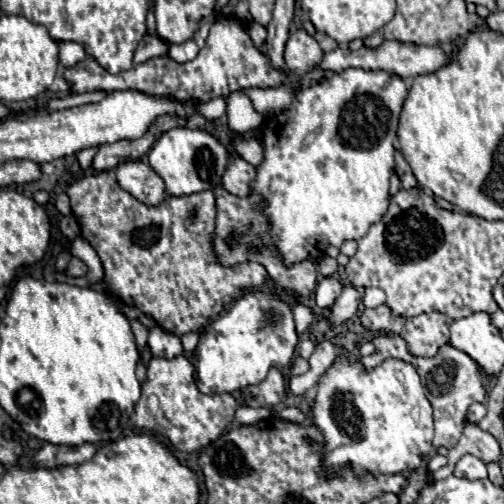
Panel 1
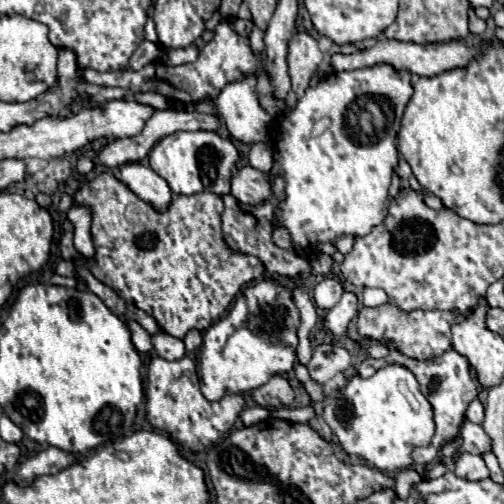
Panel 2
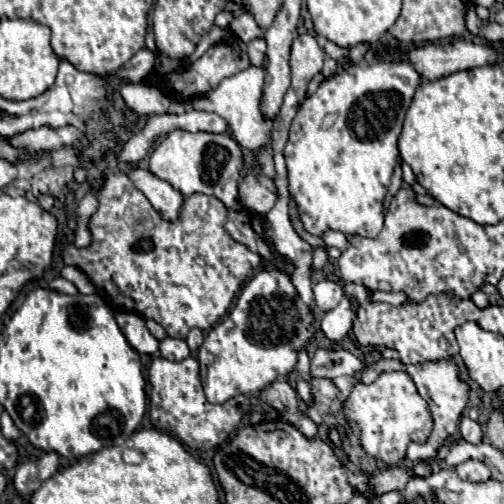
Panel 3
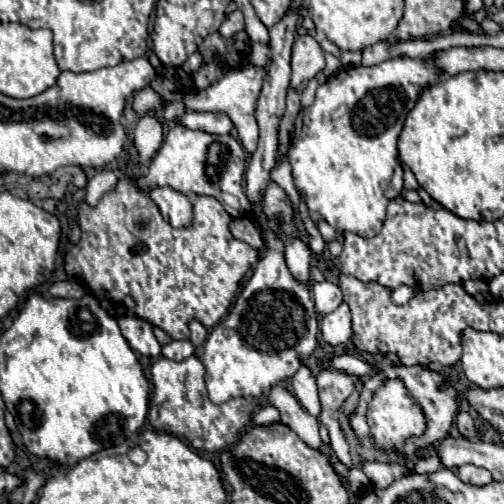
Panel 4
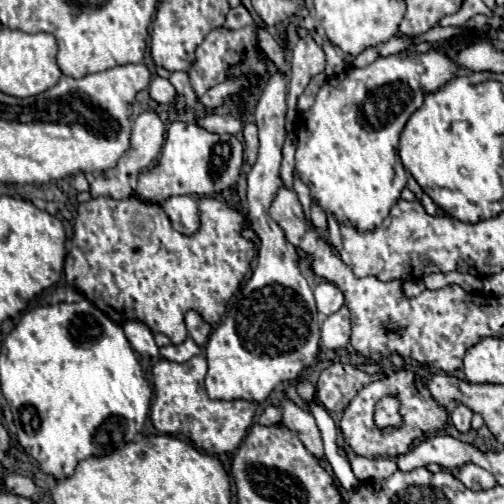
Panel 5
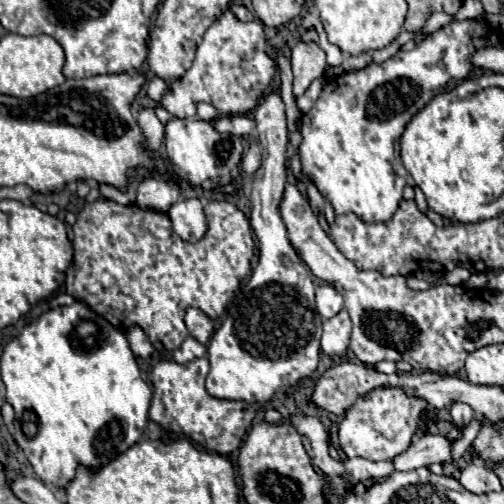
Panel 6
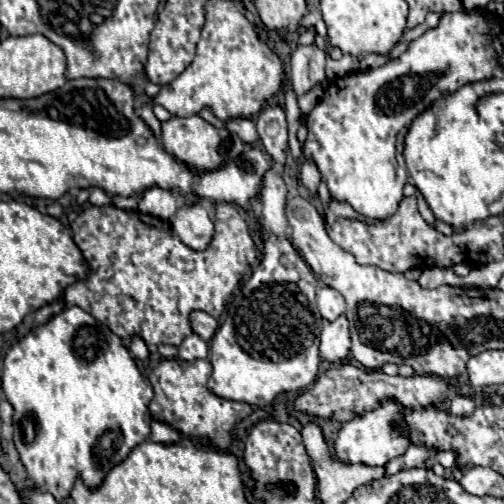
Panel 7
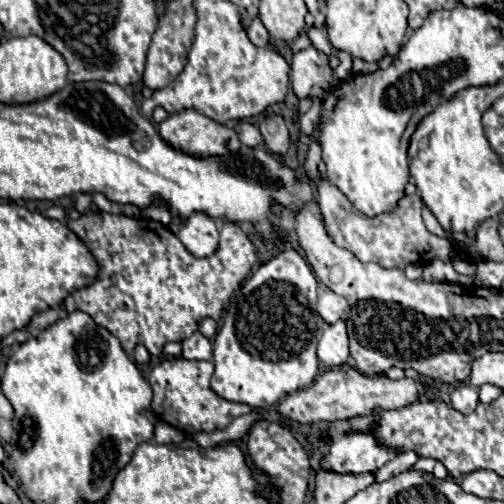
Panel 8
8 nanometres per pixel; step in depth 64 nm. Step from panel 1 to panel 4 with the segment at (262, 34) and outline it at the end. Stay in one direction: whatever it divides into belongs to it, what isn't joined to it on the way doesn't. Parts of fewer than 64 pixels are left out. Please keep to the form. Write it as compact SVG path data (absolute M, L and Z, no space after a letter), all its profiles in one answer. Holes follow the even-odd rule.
M252 42L252 64L254 66L264 68L268 64L268 54L270 54L270 50L266 46Z

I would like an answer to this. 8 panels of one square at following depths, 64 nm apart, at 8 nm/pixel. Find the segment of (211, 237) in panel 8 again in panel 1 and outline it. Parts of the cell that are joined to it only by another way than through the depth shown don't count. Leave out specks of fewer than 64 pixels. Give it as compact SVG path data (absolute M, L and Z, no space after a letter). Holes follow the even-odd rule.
M140 160L122 162L116 168L116 180L126 192L136 196L144 204L156 206L168 196L164 188L164 180L148 164Z

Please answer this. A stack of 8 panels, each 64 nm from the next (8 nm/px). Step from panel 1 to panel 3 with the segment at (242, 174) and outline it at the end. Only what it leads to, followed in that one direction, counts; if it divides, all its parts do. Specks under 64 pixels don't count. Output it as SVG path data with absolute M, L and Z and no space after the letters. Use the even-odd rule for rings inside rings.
M246 174L244 180L238 184L238 190L240 190L240 196L242 196L242 202L246 208L258 212L258 214L268 214L276 200L278 200L278 190L276 190L276 184L266 178L264 174Z

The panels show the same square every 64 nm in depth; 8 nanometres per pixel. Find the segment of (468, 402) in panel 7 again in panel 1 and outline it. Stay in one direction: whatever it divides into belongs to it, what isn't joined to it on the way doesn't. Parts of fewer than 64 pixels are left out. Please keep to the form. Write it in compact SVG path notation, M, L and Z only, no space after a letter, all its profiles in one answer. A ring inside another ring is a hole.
M466 424L462 438L458 440L458 444L450 450L448 454L448 464L436 472L432 472L430 476L434 480L442 480L446 476L450 476L454 472L456 462L464 456L464 454L474 454L484 462L500 462L500 446L496 442L496 438L488 432L484 432L480 426L476 424Z

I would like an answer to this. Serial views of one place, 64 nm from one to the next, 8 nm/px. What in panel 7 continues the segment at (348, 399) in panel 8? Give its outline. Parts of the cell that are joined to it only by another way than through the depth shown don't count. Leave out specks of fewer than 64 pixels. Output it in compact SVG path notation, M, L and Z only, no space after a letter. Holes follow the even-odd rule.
M344 364L340 368L330 368L322 376L318 376L316 382L292 402L292 408L296 412L308 414L308 416L348 422L348 420L364 414L364 412L376 410L384 400L396 400L404 408L422 408L422 406L432 406L432 404L444 402L448 392L464 392L464 394L474 396L470 386L454 388L436 376L410 376L410 378L386 376L380 370L368 372L364 368Z

